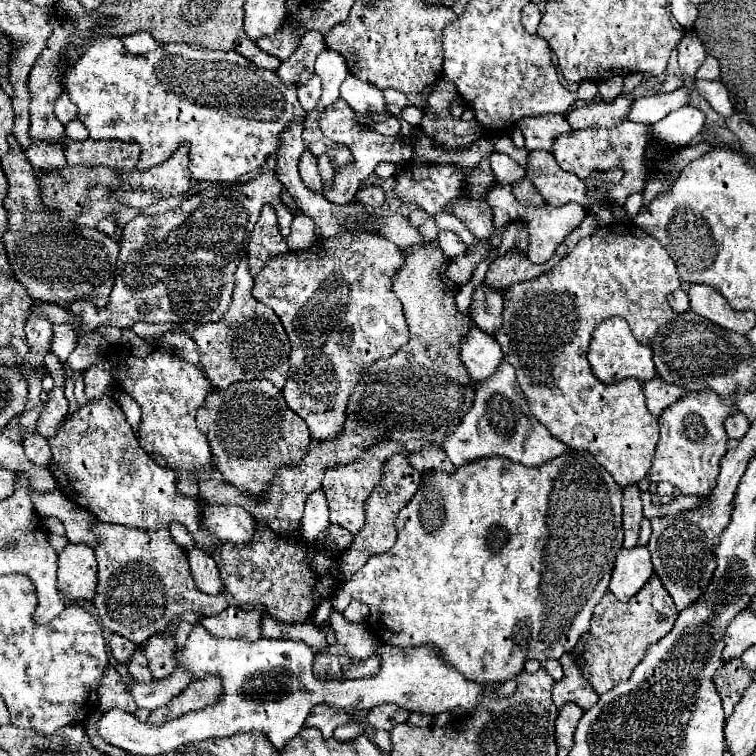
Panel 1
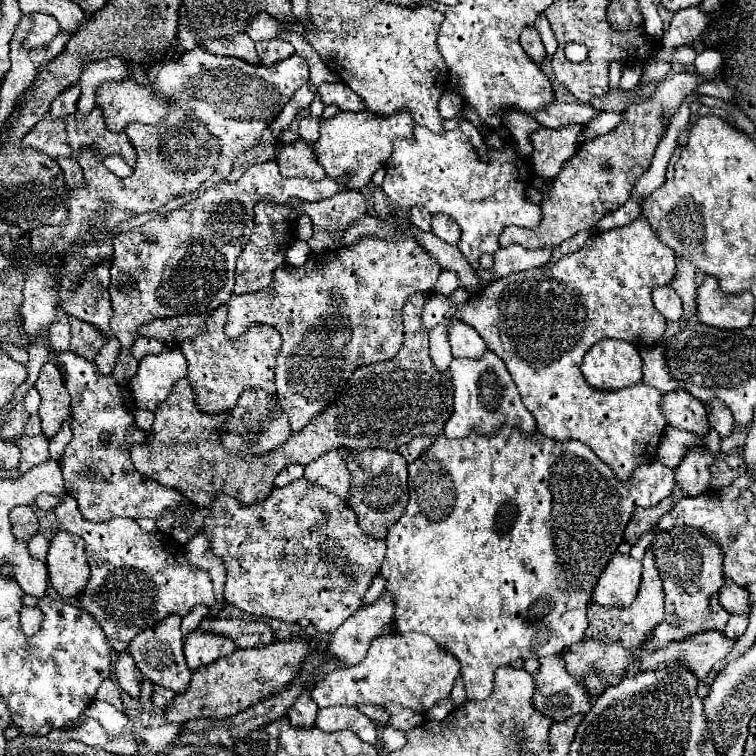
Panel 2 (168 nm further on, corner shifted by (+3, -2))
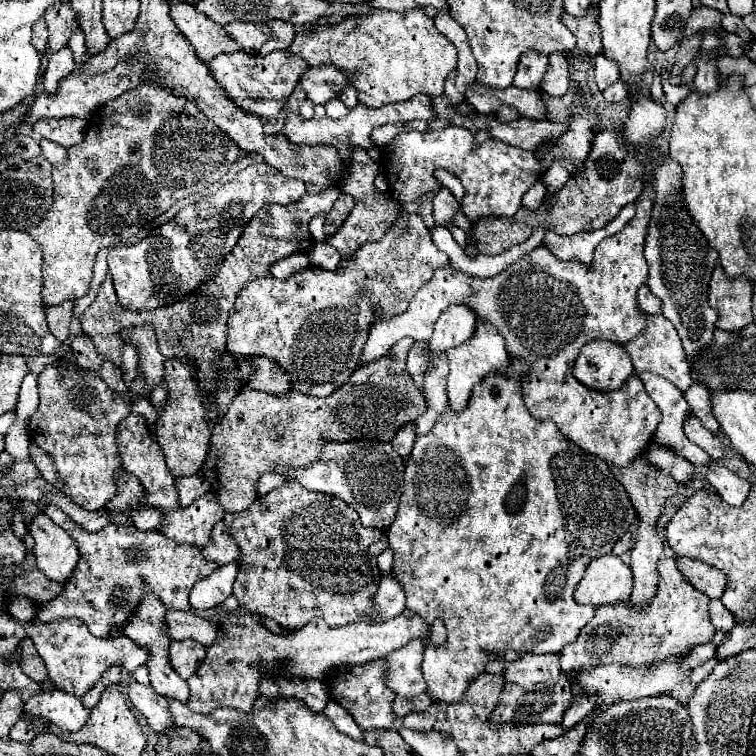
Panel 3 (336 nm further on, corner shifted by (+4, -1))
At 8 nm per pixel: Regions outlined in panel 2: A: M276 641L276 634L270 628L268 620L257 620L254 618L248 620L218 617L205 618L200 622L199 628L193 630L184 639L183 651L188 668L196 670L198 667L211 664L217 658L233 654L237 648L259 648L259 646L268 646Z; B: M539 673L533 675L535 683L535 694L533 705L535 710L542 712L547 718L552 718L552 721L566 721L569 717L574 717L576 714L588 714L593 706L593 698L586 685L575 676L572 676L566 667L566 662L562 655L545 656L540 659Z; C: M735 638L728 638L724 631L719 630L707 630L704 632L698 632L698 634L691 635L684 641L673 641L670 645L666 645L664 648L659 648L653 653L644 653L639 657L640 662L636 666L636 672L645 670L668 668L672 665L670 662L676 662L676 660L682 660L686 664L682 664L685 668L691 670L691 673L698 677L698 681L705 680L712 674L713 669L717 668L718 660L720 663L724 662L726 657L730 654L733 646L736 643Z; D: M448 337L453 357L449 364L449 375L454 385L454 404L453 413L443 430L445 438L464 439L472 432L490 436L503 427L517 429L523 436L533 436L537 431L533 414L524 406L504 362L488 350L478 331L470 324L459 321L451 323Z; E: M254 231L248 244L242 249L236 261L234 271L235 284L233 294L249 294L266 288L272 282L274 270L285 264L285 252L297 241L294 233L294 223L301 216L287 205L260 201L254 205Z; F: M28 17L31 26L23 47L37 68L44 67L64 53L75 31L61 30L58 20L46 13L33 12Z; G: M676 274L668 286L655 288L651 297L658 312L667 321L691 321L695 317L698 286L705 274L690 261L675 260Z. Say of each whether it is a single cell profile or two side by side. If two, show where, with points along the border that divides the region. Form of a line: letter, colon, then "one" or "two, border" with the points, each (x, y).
A: two, border (199, 628), (209, 629), (212, 632), (225, 635), (237, 647)
B: one
C: one
D: two, border (487, 349), (478, 358), (453, 358)
E: one
F: two, border (60, 29), (48, 42), (34, 47), (28, 52)
G: two, border (669, 284), (681, 299), (683, 318)

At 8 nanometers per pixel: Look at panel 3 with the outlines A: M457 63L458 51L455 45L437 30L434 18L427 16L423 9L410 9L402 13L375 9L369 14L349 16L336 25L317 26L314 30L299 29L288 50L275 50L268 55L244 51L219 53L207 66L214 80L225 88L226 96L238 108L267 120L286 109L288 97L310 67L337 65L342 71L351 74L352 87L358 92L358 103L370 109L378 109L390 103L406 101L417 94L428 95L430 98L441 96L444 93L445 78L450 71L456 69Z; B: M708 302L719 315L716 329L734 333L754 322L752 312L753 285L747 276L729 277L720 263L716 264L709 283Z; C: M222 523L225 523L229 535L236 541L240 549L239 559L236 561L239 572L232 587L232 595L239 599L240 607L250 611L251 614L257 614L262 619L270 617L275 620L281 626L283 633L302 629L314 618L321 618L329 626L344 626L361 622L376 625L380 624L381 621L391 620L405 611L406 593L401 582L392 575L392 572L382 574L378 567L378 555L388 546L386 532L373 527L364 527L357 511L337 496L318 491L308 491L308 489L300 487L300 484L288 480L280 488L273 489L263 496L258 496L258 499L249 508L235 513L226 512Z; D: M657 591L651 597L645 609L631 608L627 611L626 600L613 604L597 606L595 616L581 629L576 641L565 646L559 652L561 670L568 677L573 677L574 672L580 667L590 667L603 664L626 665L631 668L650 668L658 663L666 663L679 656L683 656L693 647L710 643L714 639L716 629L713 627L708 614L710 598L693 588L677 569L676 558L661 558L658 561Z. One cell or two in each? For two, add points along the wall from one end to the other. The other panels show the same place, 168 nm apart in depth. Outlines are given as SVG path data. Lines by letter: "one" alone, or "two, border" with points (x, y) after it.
A: two, border (287, 51), (298, 56), (309, 68)
B: one
C: two, border (382, 574), (376, 592), (372, 597), (372, 603), (381, 620)
D: one

